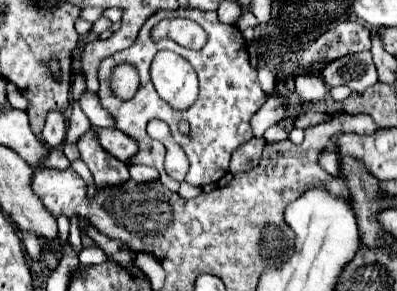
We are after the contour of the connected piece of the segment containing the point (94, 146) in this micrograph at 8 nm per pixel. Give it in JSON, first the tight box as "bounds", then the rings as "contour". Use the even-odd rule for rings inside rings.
{"bounds":[79,132,131,188],"contour":[[[87,132],[79,138],[79,152],[81,152],[81,160],[89,166],[95,184],[99,188],[113,188],[117,184],[127,182],[131,176],[127,172],[127,164],[109,156],[107,152],[103,152],[103,148],[99,148],[97,136],[95,132]]]}

